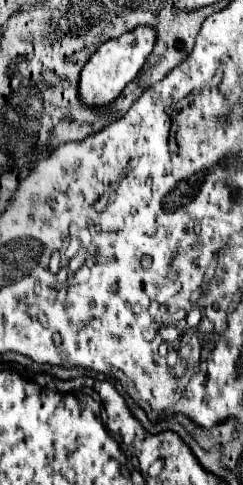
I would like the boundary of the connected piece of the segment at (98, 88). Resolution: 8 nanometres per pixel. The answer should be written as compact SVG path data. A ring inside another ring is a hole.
M136 27L134 31L124 33L122 37L106 41L86 63L82 75L80 75L80 97L94 107L104 107L110 101L114 101L122 89L134 81L144 67L146 59L150 57L154 45L158 39L158 31L152 27Z

